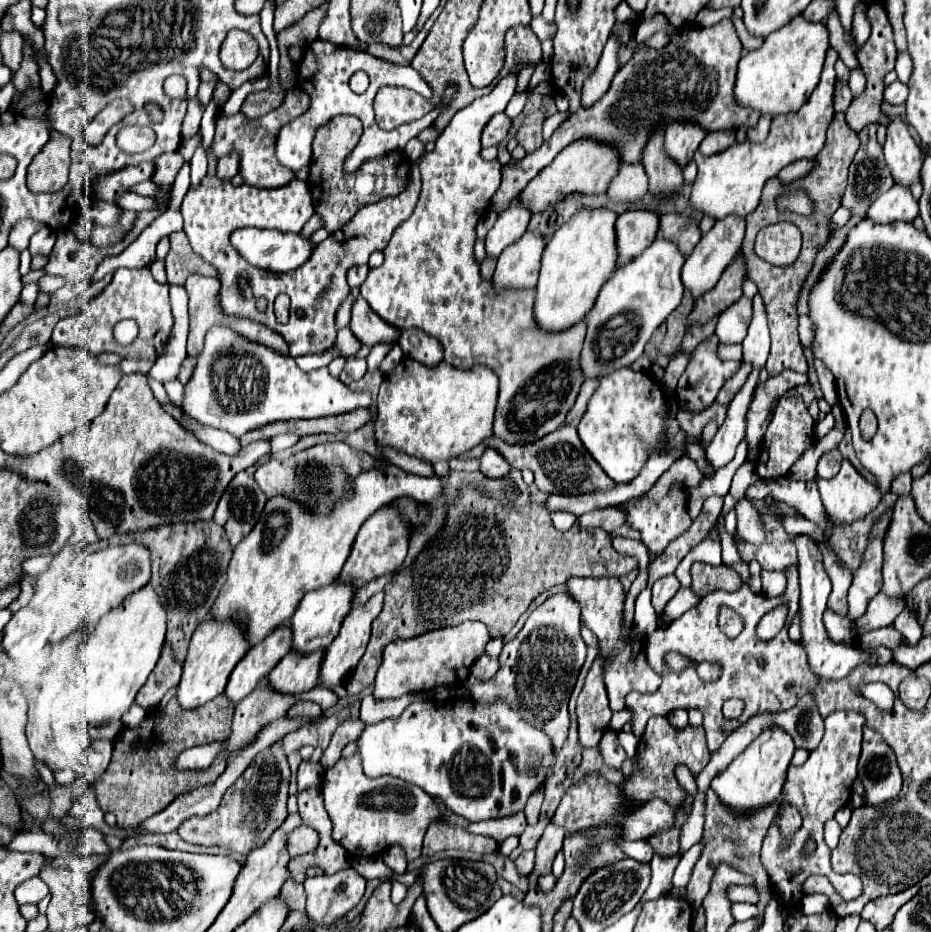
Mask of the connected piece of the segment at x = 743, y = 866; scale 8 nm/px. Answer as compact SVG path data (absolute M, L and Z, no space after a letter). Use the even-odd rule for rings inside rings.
M708 788L706 791L706 822L704 822L706 848L704 848L700 860L696 862L690 884L688 884L688 902L692 904L692 908L700 906L700 902L709 892L716 866L720 862L728 862L736 870L740 870L744 874L750 874L756 880L754 888L760 892L758 910L764 912L764 906L766 906L768 898L772 896L772 888L770 888L770 882L768 882L768 872L764 870L764 866L760 862L760 848L762 848L762 840L768 832L768 826L776 820L778 804L780 802L774 802L772 806L768 806L768 810L760 810L760 814L752 814L752 818L742 818L740 820L740 818L736 818L736 814L728 814L728 810L724 810L724 806L720 806L720 798L716 798L715 792ZM716 858L720 858L720 860L716 860Z

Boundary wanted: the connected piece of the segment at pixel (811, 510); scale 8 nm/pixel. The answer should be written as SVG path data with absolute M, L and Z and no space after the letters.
M780 477L767 480L765 484L764 480L758 479L745 493L748 500L760 500L766 496L790 504L800 514L804 514L804 518L816 522L818 526L824 526L824 506L816 490L816 478L810 481L796 481Z

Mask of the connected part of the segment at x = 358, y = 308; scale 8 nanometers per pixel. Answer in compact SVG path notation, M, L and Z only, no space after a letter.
M360 296L352 304L350 330L366 346L396 342L400 336L400 330L396 332L394 326L384 324L384 320L378 314L374 314L372 308L368 306L368 302L364 302L364 298L360 298Z

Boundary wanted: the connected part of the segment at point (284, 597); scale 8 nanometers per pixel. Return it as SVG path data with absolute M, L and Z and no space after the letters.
M384 464L380 468L360 472L352 482L352 496L334 502L334 508L324 516L300 506L294 498L270 498L264 506L260 522L252 528L252 534L248 534L248 538L234 548L234 556L228 566L228 582L220 590L212 606L212 614L228 618L244 612L248 618L250 644L258 644L264 636L292 618L300 598L308 590L326 586L340 576L340 570L350 556L354 538L368 516L398 498L428 502L440 492L442 484L438 476L422 478L392 464Z

